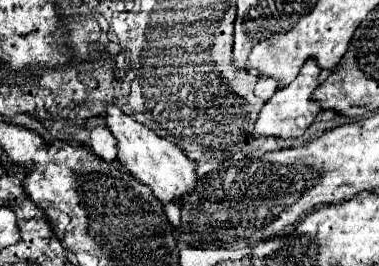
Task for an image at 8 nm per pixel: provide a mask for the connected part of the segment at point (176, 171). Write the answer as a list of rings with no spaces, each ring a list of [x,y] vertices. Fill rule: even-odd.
[[[107,105],[107,127],[117,139],[119,161],[137,181],[147,185],[161,203],[171,203],[193,193],[199,179],[195,171],[197,165],[191,159],[187,159],[187,155],[177,145],[163,137],[157,137],[151,129],[125,115],[117,105]]]

